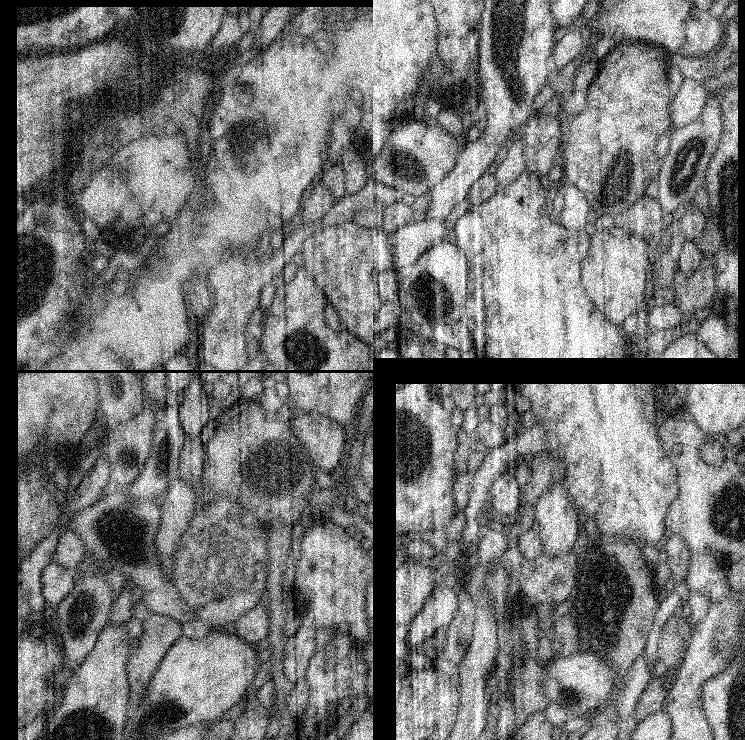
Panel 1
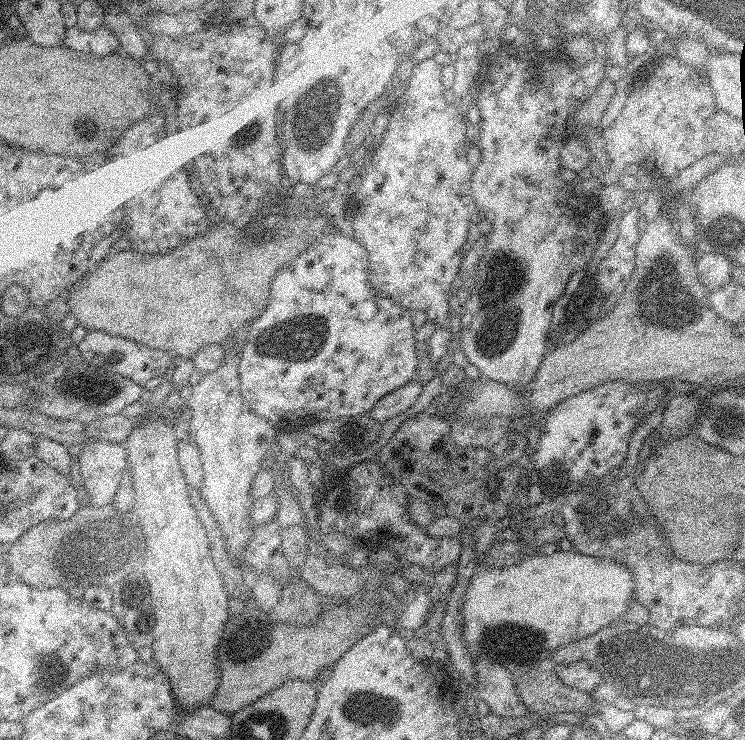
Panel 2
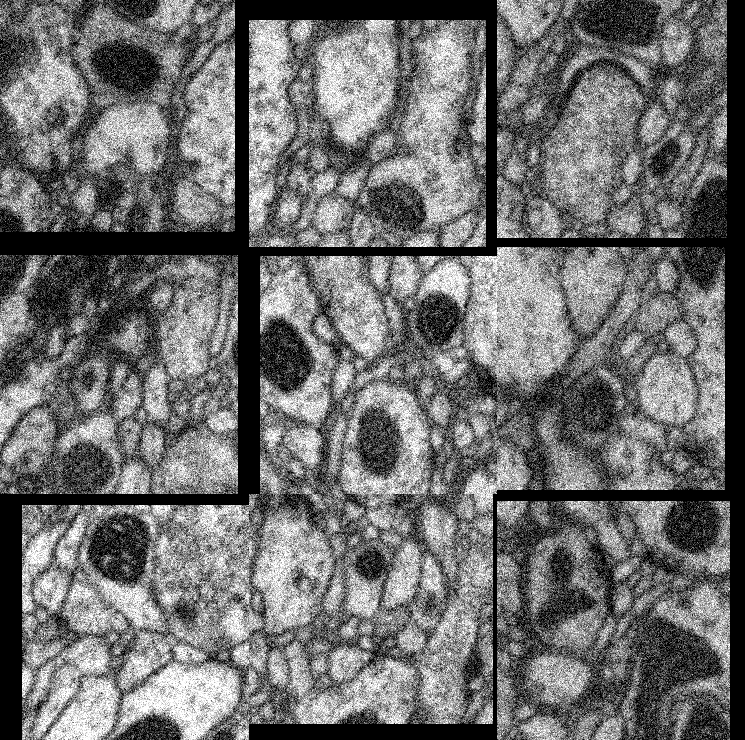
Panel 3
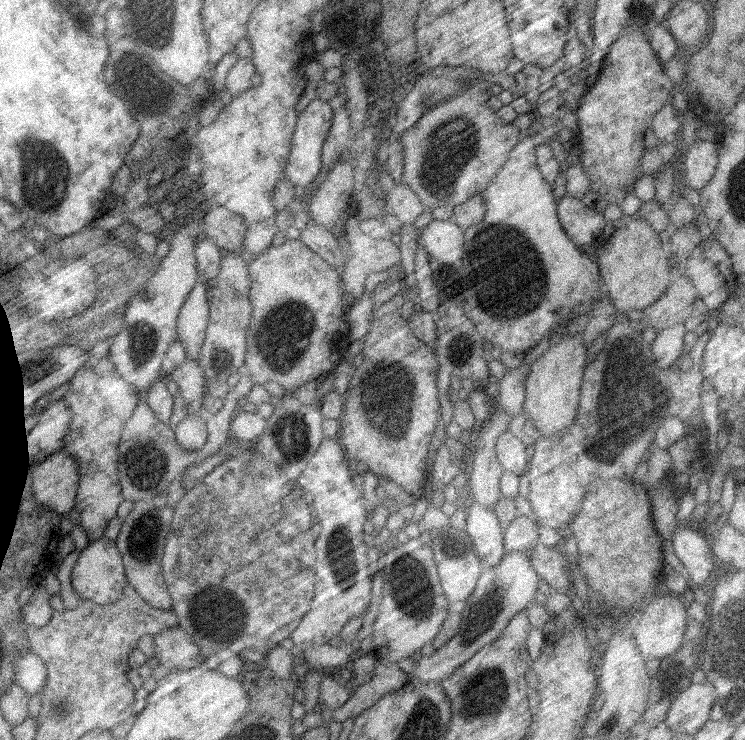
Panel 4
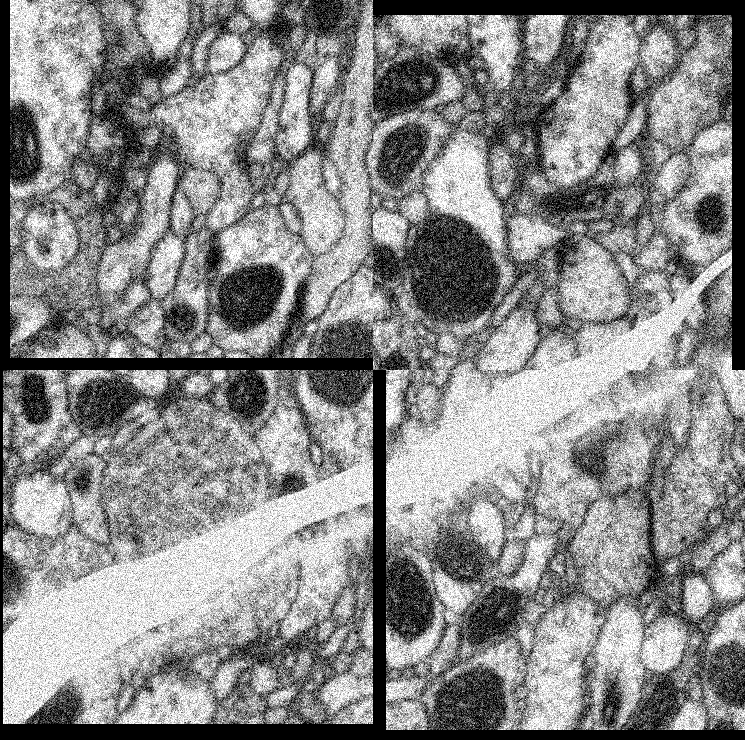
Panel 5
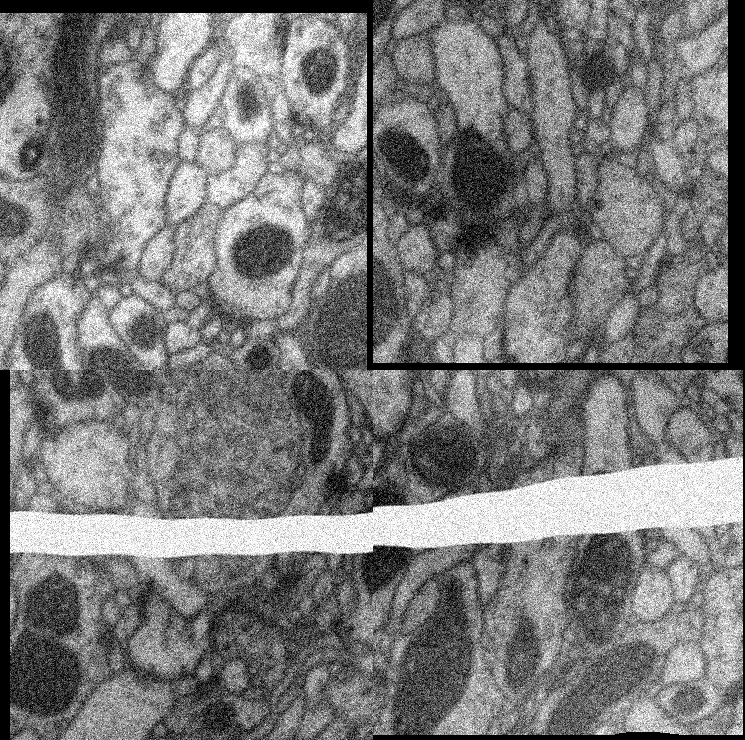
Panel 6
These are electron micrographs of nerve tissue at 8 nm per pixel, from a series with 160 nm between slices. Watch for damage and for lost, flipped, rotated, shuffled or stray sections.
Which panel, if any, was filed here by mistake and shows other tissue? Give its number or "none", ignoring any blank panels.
2

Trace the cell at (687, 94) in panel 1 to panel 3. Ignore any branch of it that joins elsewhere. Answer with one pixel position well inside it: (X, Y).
(654, 123)

